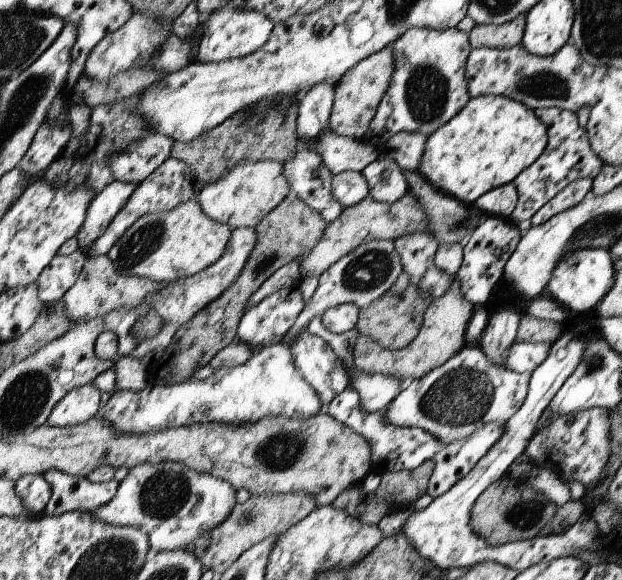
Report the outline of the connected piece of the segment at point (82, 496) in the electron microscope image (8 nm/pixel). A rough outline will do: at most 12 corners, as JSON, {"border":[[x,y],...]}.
{"border":[[46,471],[53,495],[46,517],[98,511],[120,481]]}

